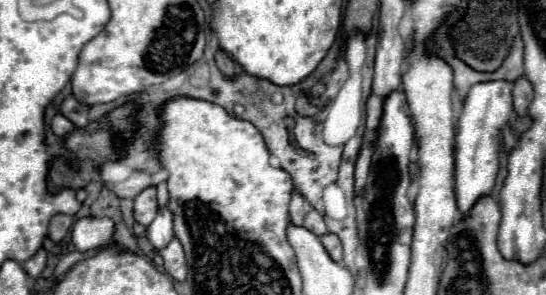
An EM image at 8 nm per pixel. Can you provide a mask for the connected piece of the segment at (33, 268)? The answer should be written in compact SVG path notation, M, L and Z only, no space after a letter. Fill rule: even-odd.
M41 247L33 257L29 257L29 259L23 263L23 269L25 269L33 279L37 279L37 277L43 273L43 269L45 269L45 259L47 259L47 251Z

